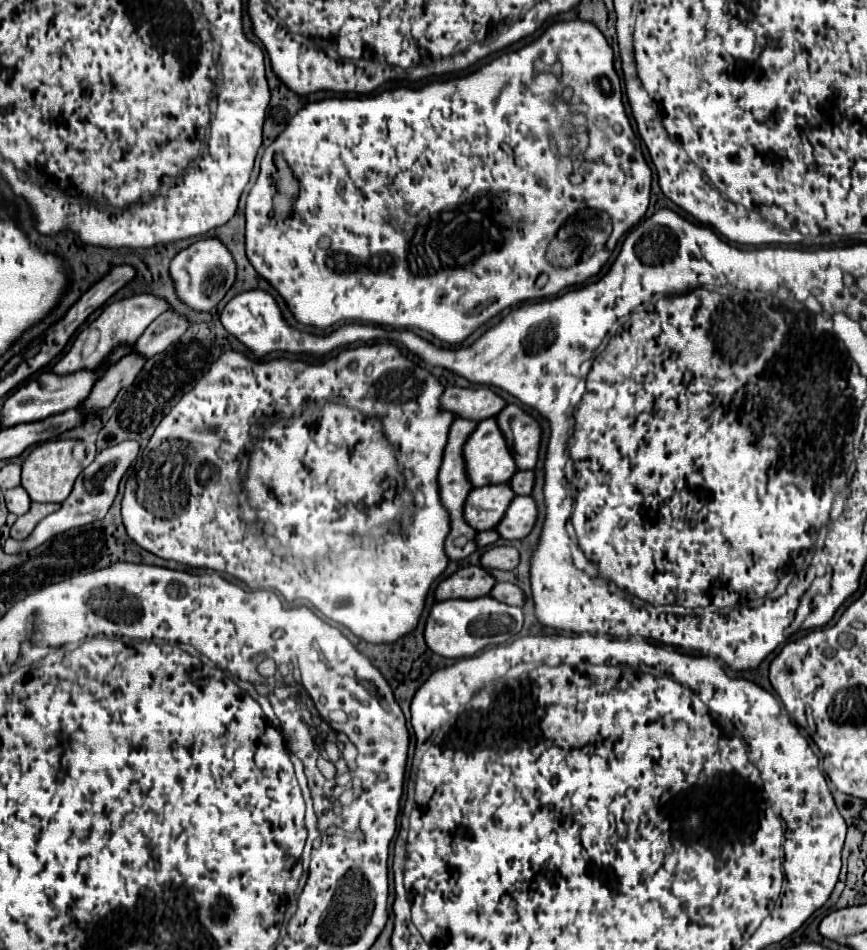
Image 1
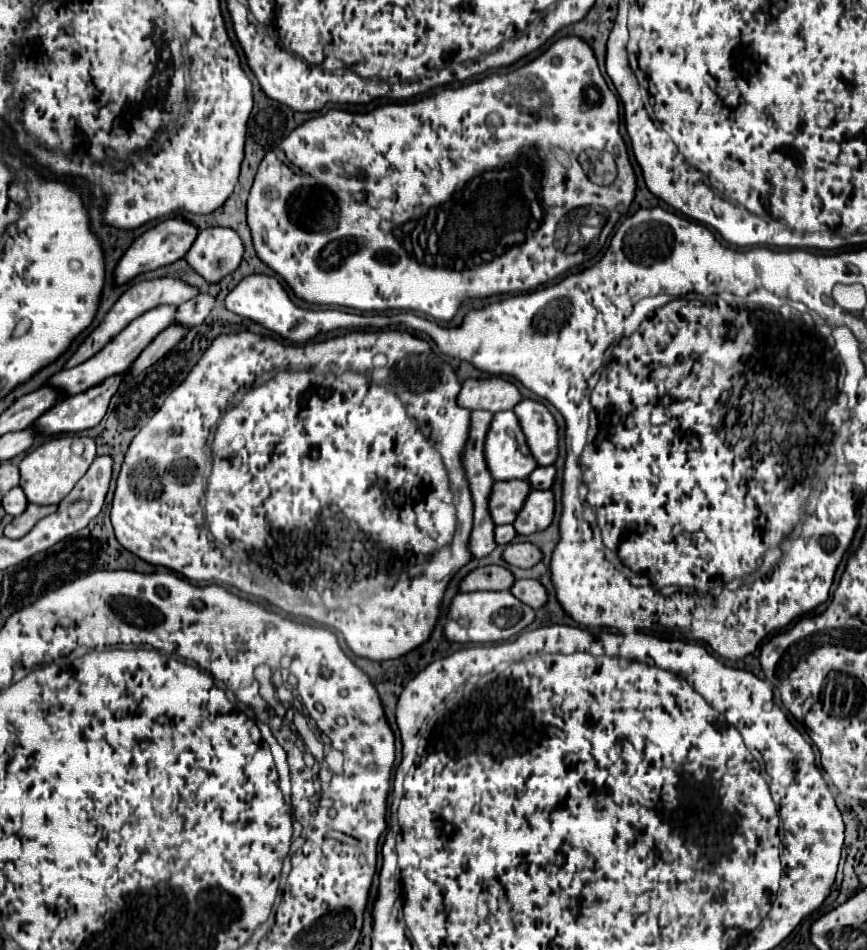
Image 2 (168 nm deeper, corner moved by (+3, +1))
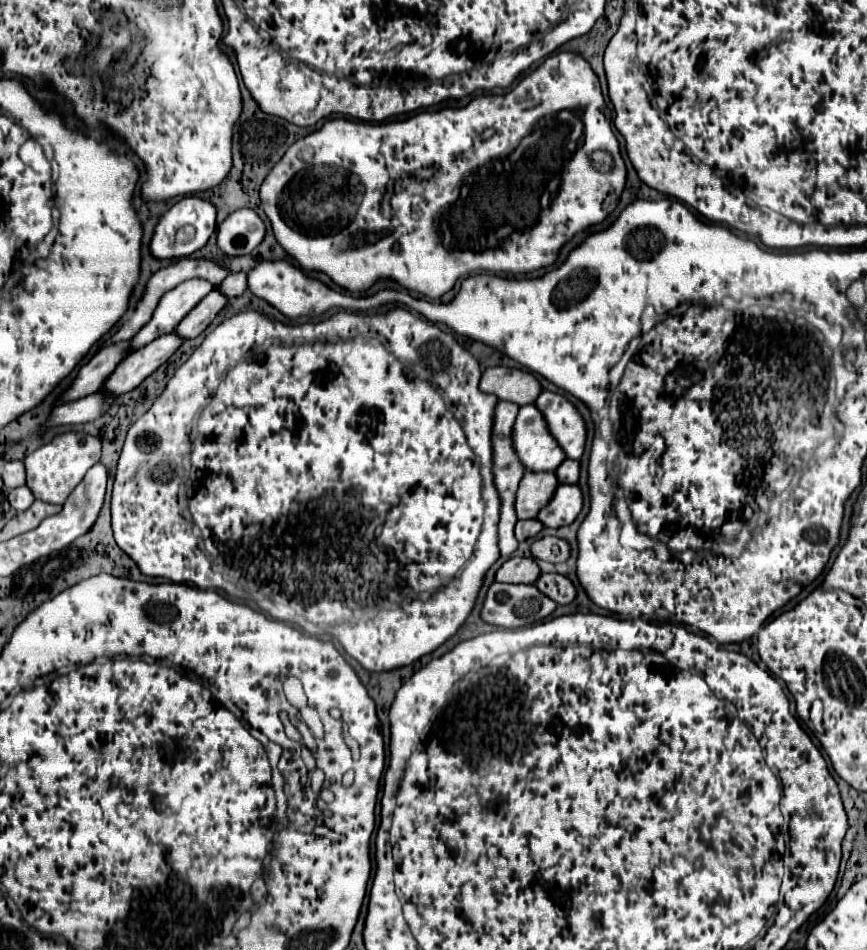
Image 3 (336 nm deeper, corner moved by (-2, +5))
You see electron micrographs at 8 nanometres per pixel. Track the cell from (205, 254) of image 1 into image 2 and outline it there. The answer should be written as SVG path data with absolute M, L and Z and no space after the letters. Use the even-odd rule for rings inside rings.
M210 227L206 231L200 231L196 241L192 243L192 247L188 249L188 253L184 255L184 259L188 261L188 265L192 267L194 273L198 273L200 277L206 279L206 283L220 283L226 275L234 273L242 261L242 241L236 235L236 231L232 229L224 229L224 227Z

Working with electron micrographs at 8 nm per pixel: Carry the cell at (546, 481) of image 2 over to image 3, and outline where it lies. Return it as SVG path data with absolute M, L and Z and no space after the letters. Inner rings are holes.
M565 459L561 463L561 467L557 469L557 477L559 477L559 483L577 483L579 481L579 461L573 461L573 459Z

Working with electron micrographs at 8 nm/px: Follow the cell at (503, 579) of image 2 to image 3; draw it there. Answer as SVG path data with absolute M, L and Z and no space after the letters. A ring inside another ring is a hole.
M511 557L495 575L501 583L535 583L541 575L539 565L533 557Z

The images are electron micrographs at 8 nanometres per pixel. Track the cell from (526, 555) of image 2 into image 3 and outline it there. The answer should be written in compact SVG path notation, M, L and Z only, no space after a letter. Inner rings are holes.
M543 537L543 539L533 541L531 555L535 559L543 559L543 561L549 561L549 563L563 563L563 561L569 559L571 547L561 537Z

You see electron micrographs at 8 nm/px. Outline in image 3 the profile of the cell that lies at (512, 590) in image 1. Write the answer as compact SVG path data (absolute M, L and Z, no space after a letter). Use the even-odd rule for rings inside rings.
M543 573L535 585L539 587L539 591L543 591L559 605L567 605L577 597L575 585L565 575L559 575L559 573Z

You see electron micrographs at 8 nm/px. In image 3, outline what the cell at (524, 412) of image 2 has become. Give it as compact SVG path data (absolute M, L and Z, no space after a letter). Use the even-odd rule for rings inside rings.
M543 391L535 401L539 411L545 415L551 435L559 441L569 459L581 459L585 451L587 427L577 407L563 395Z

